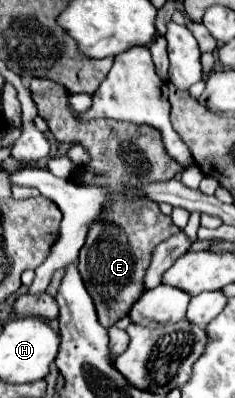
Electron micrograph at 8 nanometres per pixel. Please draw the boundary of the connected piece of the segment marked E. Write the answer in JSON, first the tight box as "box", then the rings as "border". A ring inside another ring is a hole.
{"box":[80,196,180,328],"border":[[[116,196],[110,208],[102,212],[102,218],[90,226],[86,244],[80,252],[80,276],[94,300],[100,324],[106,328],[124,318],[144,294],[144,274],[150,266],[154,248],[180,230],[172,224],[170,215],[162,214],[154,202],[140,200],[134,206],[136,210],[128,210],[128,204]]]}

